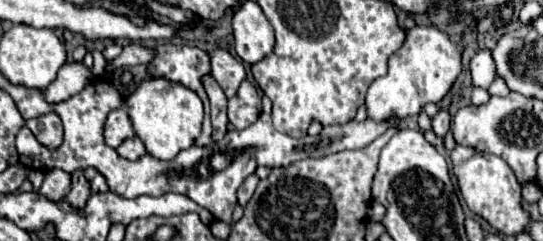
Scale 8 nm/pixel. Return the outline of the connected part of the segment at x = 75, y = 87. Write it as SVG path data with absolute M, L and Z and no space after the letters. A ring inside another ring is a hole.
M66 63L58 71L58 77L50 83L50 87L44 91L48 103L60 103L76 93L80 93L88 83L92 83L94 75L80 63Z

